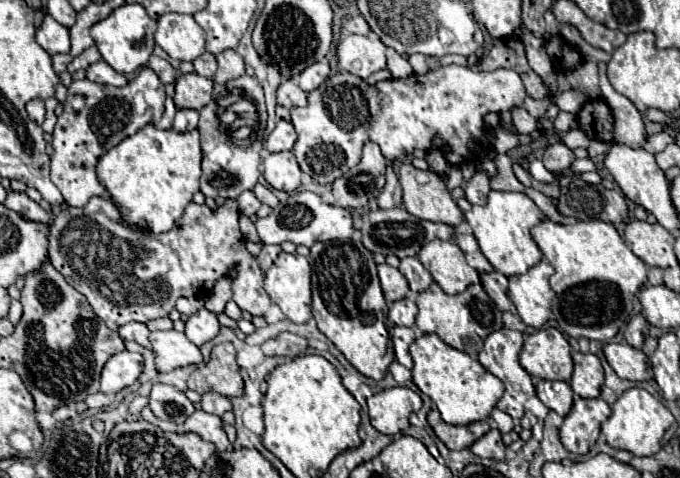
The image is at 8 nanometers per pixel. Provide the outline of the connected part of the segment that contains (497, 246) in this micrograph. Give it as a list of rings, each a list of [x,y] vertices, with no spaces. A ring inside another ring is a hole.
[[[492,191],[484,207],[474,205],[468,213],[464,213],[464,219],[470,223],[484,257],[492,263],[492,267],[498,273],[506,277],[526,273],[532,265],[542,261],[542,251],[530,237],[530,227],[540,223],[544,217],[546,215],[528,195],[504,193],[504,191]]]

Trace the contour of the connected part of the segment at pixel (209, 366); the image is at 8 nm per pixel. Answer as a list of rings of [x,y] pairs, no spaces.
[[[218,343],[212,349],[210,361],[188,377],[188,387],[196,393],[216,391],[228,399],[242,395],[242,377],[236,363],[236,349],[232,343]]]

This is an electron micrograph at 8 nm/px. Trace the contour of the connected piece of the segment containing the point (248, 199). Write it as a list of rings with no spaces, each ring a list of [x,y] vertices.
[[[244,191],[244,193],[238,197],[238,207],[240,207],[240,213],[252,217],[252,215],[260,209],[260,201],[254,197],[252,191]]]

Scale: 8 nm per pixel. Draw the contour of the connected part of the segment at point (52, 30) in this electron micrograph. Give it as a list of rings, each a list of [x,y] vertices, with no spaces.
[[[44,15],[40,27],[36,29],[36,41],[50,55],[68,53],[70,51],[70,35],[64,25],[60,25],[52,15]]]

